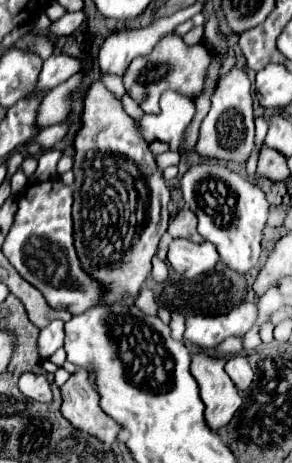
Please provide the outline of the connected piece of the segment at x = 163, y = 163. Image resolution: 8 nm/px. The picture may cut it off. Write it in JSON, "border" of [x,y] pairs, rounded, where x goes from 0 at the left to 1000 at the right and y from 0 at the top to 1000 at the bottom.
{"border":[[[568,326],[568,330],[548,330],[534,343],[541,343],[541,361],[548,361],[548,365],[568,365],[575,356],[610,356],[616,335],[610,335],[603,326],[596,326],[596,330],[589,330],[589,326]]]}

